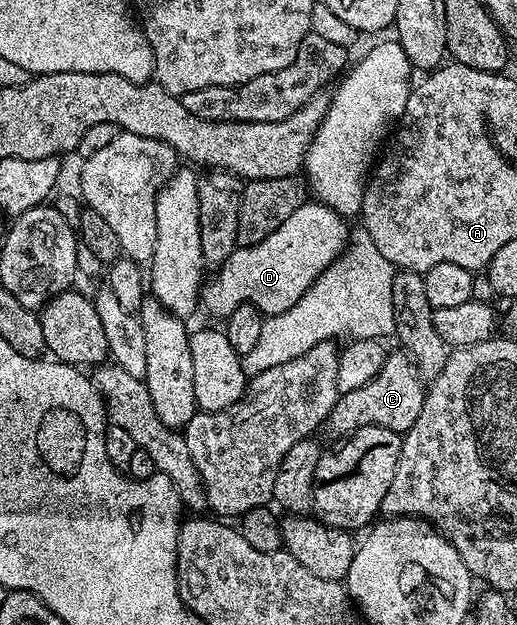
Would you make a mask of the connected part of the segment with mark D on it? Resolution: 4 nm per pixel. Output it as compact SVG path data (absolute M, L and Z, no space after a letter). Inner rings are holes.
M320 203L300 205L267 239L254 245L242 245L220 269L204 282L199 298L202 310L224 319L240 305L253 305L261 314L282 313L291 307L319 279L329 264L345 250L351 236L351 225L340 213Z

